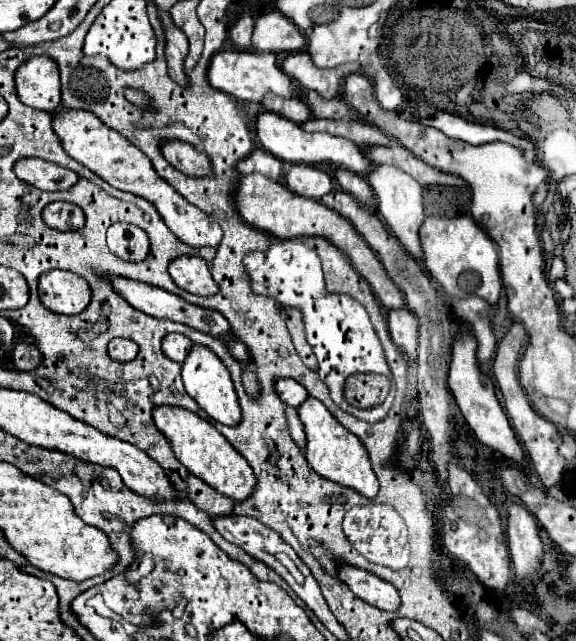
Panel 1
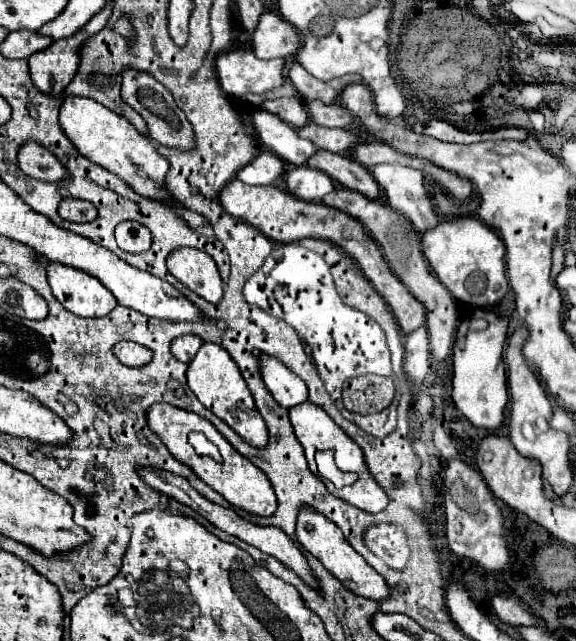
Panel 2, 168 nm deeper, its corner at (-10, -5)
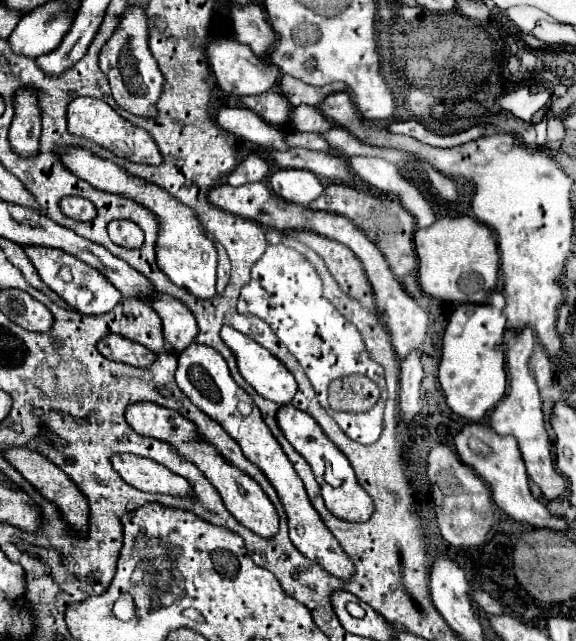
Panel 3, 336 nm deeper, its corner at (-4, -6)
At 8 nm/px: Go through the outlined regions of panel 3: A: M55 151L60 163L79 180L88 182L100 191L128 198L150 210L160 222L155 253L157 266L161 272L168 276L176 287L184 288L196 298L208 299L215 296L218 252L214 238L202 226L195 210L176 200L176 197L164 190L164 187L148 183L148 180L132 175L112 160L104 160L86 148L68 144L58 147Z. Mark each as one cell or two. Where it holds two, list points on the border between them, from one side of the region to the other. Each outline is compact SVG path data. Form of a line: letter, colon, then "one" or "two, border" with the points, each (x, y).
A: one

